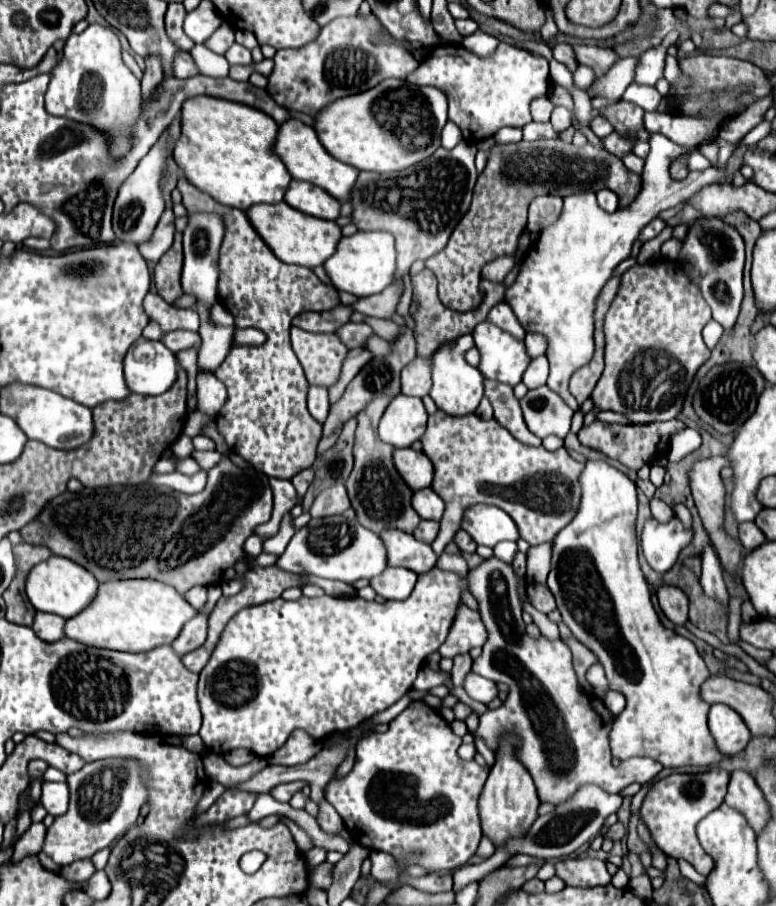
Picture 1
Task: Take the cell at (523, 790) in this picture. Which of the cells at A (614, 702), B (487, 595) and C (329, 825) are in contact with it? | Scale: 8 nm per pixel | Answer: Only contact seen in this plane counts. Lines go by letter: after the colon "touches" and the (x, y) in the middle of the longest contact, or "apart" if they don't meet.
A: apart
B: touches (520, 762)
C: apart

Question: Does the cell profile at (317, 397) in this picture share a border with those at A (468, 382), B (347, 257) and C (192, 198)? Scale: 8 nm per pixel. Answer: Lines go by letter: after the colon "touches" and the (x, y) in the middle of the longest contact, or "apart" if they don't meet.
A: apart
B: apart
C: touches (308, 408)

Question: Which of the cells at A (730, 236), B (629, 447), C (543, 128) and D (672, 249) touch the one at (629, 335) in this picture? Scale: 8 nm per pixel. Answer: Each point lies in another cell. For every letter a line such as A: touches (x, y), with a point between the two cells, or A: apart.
A: touches (697, 286)
B: touches (652, 422)
C: apart
D: touches (668, 258)

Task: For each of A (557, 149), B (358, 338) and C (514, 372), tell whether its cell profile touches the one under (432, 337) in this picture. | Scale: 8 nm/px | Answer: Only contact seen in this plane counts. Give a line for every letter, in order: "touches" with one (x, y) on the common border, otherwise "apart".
A: touches (444, 303)
B: apart
C: touches (476, 325)

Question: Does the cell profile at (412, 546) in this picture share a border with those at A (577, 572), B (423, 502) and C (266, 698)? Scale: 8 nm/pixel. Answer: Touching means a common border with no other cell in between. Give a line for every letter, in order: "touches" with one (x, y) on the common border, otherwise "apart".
A: apart
B: apart
C: touches (426, 571)

